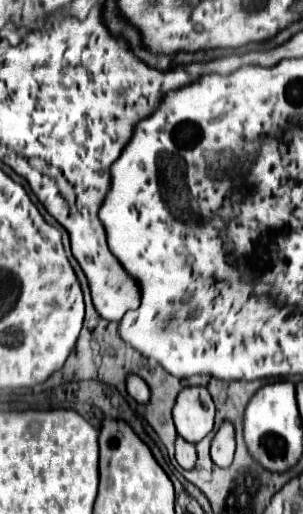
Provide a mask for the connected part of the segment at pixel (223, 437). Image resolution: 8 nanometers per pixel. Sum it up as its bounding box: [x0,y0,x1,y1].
[210,420,234,468]

